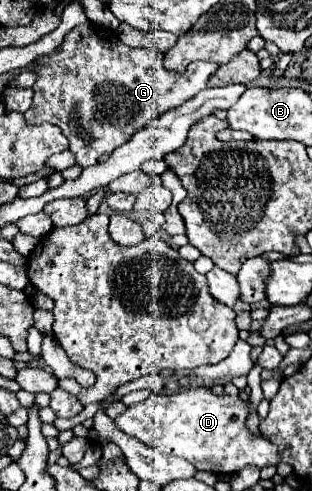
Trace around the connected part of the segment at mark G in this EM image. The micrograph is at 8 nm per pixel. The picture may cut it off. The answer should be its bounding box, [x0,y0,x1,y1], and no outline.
[23,22,219,168]

